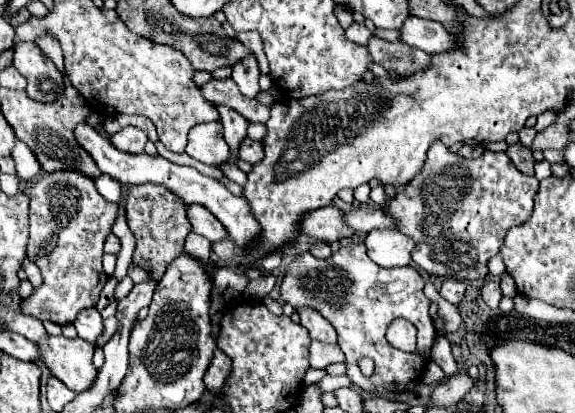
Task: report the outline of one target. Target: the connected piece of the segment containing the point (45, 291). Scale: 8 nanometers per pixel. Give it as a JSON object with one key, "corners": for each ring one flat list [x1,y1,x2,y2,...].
{"corners":[[53,172,45,174,23,192,31,204,31,228,27,256,39,266,43,286,21,302,21,310,39,320,51,320,65,326,75,320,83,308,93,308,107,282,101,268,103,244,117,218,117,204,103,200,95,188,95,180,81,172]]}

